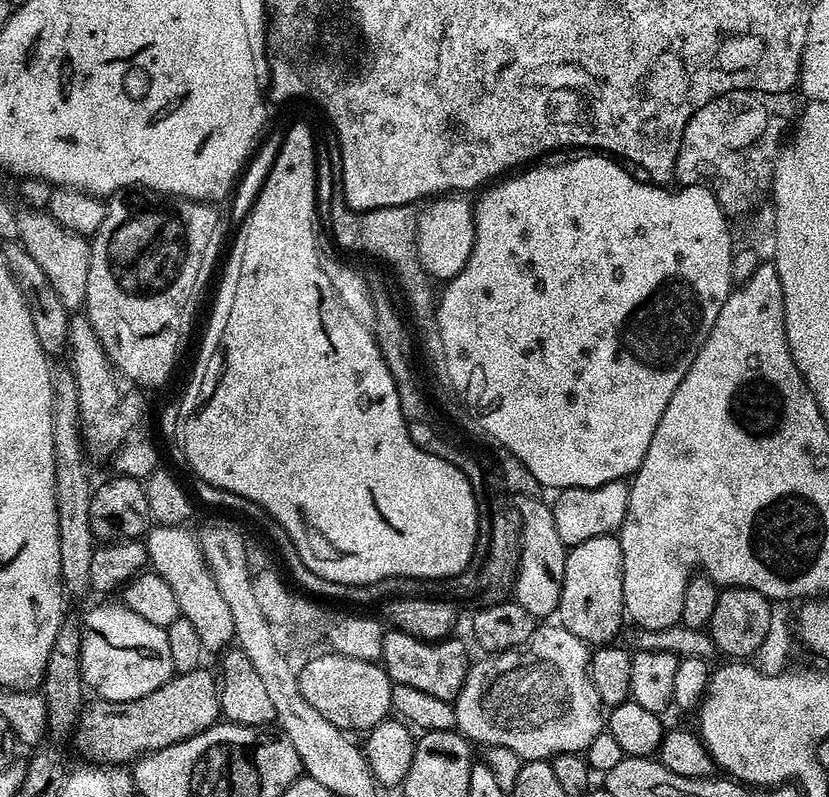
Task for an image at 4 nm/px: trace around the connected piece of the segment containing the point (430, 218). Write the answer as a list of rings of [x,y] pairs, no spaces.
[[[460,194],[441,195],[439,198],[425,203],[423,205],[425,208],[422,210],[419,209],[416,217],[416,252],[420,256],[419,267],[427,272],[429,276],[440,282],[454,279],[462,270],[462,266],[466,266],[466,262],[472,253],[474,234],[476,233],[474,227],[474,208],[469,201],[467,204],[464,200],[467,199]]]

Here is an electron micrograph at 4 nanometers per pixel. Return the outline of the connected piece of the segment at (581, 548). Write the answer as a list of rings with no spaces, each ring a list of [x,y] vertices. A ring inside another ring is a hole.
[[[619,535],[587,538],[581,544],[569,547],[565,558],[565,577],[562,578],[559,623],[589,646],[611,645],[620,627],[626,624],[623,581]]]

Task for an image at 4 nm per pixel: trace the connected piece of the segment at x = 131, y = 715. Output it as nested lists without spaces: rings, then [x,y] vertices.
[[[201,666],[193,672],[182,672],[173,675],[158,690],[146,694],[142,698],[133,700],[122,700],[119,702],[96,702],[93,708],[85,707],[78,720],[78,727],[75,729],[76,740],[84,751],[87,761],[97,766],[109,766],[108,764],[131,765],[146,756],[150,752],[157,752],[166,746],[174,746],[174,742],[182,742],[202,730],[211,728],[213,724],[221,719],[220,697],[218,695],[218,680],[211,676]]]

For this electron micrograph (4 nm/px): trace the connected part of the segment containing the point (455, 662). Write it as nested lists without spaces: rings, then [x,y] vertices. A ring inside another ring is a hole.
[[[385,631],[382,642],[382,667],[389,678],[397,684],[409,684],[434,698],[455,701],[464,685],[464,679],[470,667],[468,652],[464,644],[455,638],[438,641],[422,640],[419,636],[411,636],[408,632]]]

